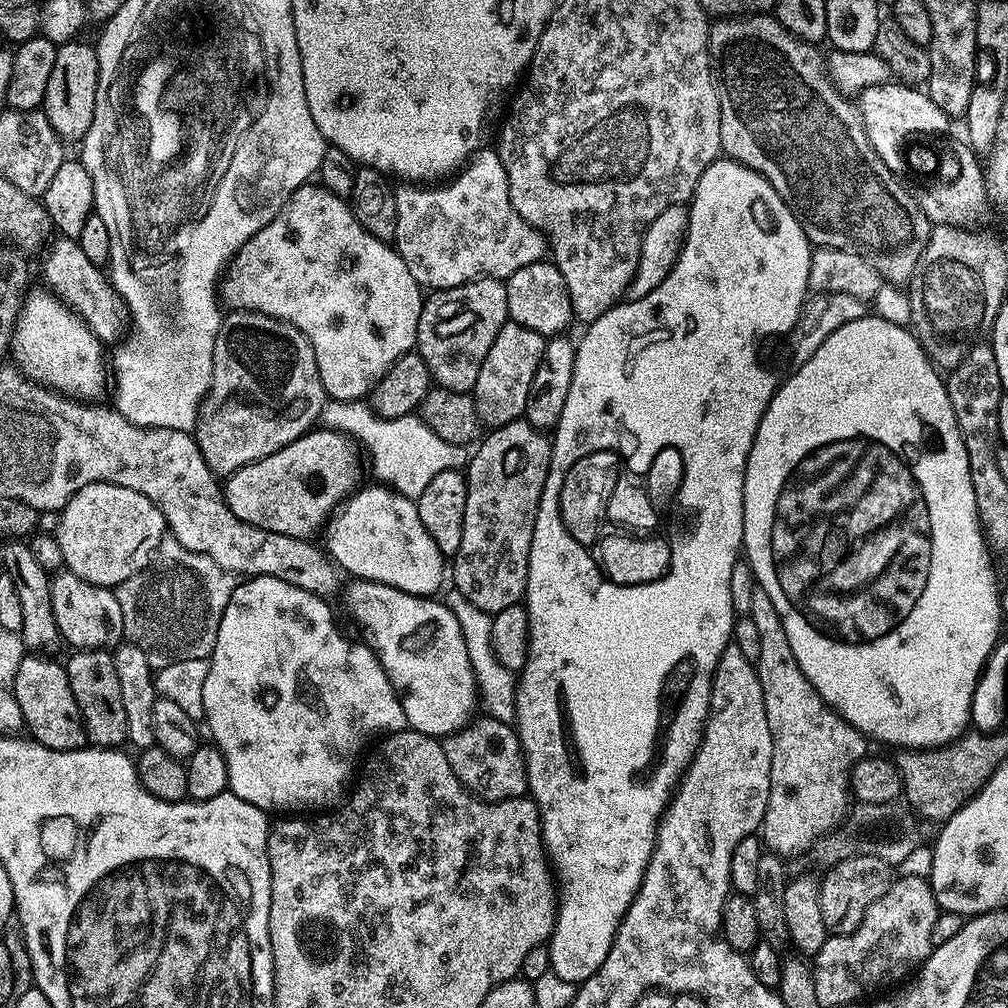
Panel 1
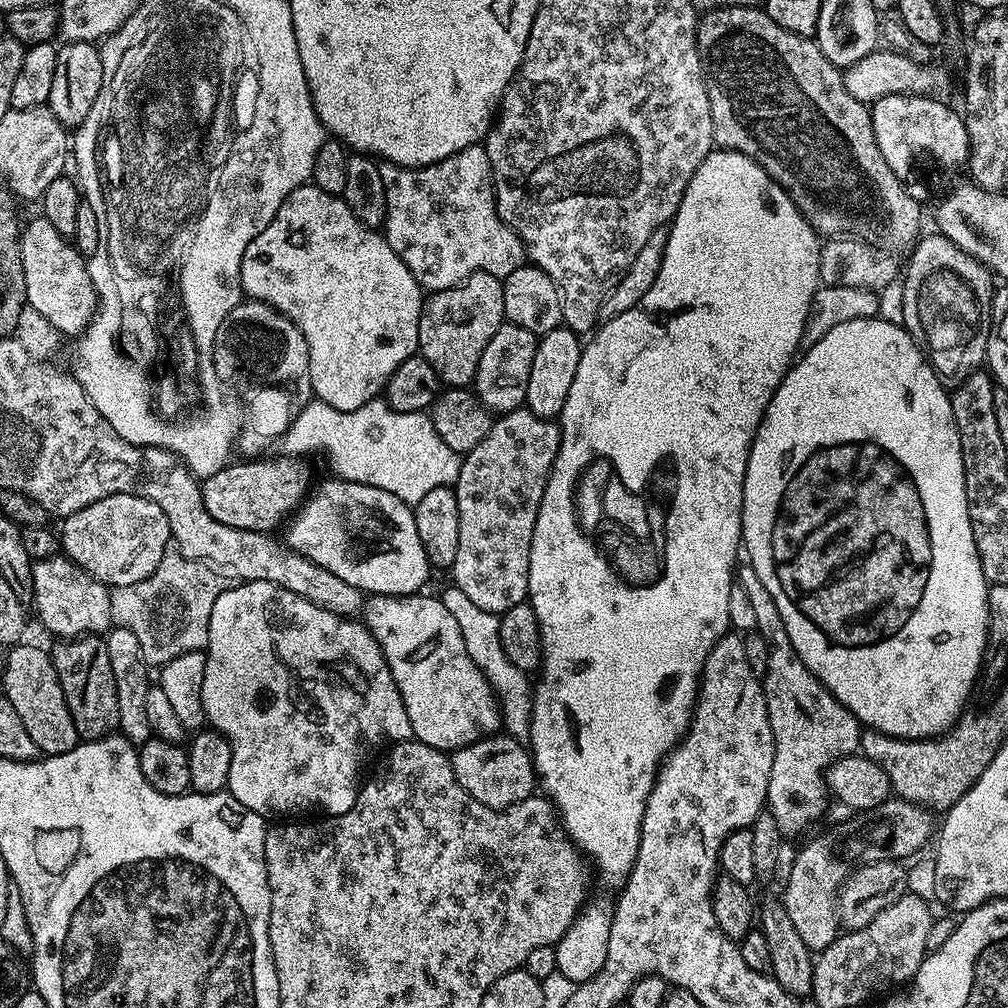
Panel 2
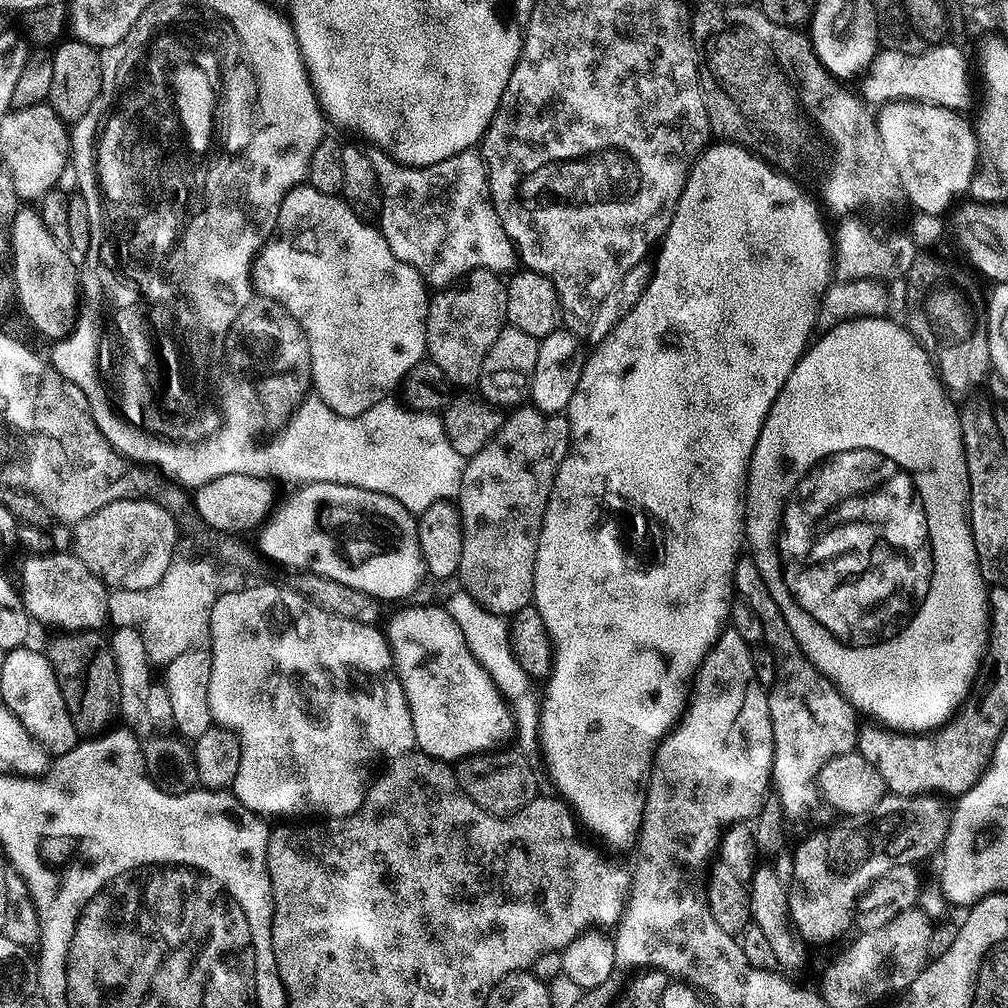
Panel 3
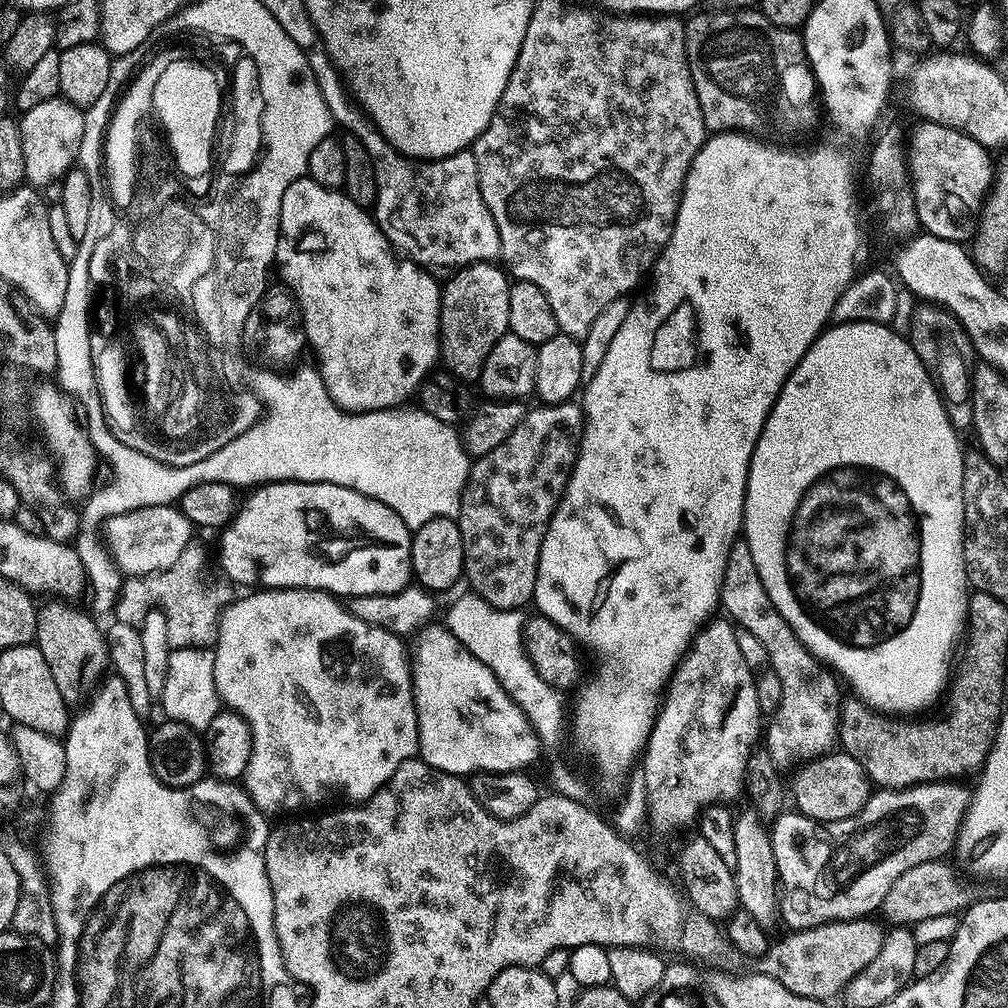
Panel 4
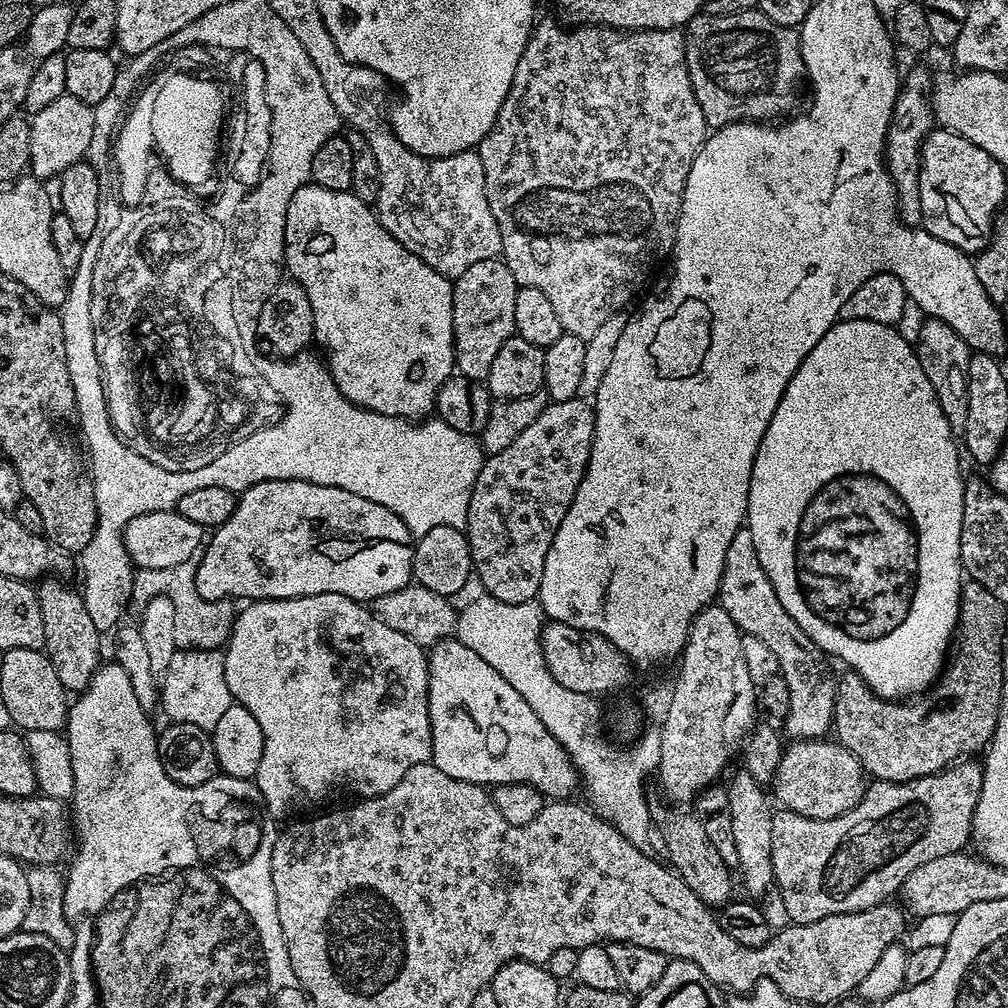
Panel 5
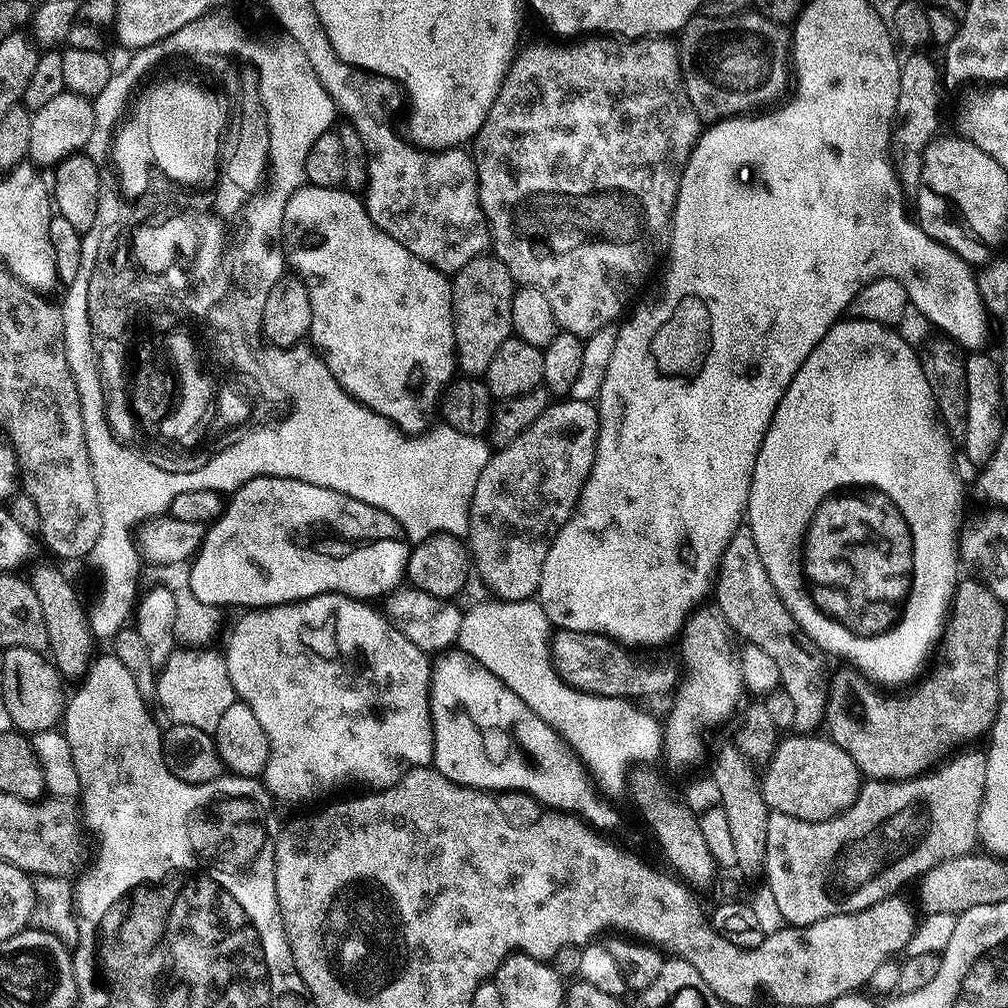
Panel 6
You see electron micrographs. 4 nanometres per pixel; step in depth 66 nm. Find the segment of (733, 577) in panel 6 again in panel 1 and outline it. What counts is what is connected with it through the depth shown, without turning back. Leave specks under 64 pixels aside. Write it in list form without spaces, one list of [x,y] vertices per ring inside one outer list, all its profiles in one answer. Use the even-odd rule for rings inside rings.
[[[759,586],[754,590],[754,610],[750,619],[754,622],[754,626],[758,626],[758,634],[762,634],[762,651],[755,660],[756,673],[762,682],[762,694],[764,695],[764,705],[766,706],[766,714],[770,722],[770,734],[772,735],[772,761],[770,762],[770,798],[766,806],[766,814],[764,815],[764,823],[762,825],[762,840],[772,852],[783,858],[799,857],[801,854],[807,853],[814,844],[825,833],[831,832],[837,825],[845,819],[846,813],[849,811],[850,803],[850,777],[852,775],[852,767],[860,760],[865,759],[869,755],[869,741],[854,726],[850,726],[843,718],[841,718],[830,705],[821,698],[818,690],[814,690],[814,686],[806,678],[806,674],[802,674],[802,666],[798,666],[798,658],[794,658],[794,650],[790,650],[790,638],[786,638],[786,630],[782,626],[782,618],[778,614],[778,610],[774,610],[774,602],[770,602],[770,594],[766,594],[766,590],[762,590]]]

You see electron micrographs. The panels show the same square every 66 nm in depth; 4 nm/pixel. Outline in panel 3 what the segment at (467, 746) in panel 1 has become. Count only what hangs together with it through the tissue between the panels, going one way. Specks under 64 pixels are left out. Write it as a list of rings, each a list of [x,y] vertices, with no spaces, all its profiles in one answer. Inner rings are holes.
[[[493,750],[481,752],[478,756],[466,756],[454,768],[458,782],[466,795],[491,816],[501,818],[522,810],[522,806],[535,800],[538,795],[536,772],[528,761],[529,757],[516,750],[504,751],[508,750]]]

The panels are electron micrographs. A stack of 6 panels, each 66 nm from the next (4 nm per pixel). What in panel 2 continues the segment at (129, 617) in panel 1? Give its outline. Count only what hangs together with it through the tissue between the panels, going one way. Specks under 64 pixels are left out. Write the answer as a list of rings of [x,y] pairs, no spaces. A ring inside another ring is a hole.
[[[169,551],[150,578],[134,586],[111,589],[110,608],[113,621],[119,627],[130,630],[138,638],[145,662],[149,666],[162,666],[178,658],[180,654],[207,649],[214,604],[218,602],[218,596],[226,591],[226,584],[219,575],[223,576],[213,565],[203,560],[191,560],[181,556],[179,551]]]

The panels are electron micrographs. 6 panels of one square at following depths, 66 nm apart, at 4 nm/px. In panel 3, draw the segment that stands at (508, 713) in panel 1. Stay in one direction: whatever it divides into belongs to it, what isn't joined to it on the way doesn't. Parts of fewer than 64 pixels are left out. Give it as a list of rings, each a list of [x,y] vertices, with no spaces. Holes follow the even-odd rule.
[[[457,590],[446,601],[446,607],[450,618],[458,622],[458,630],[462,630],[462,638],[466,638],[470,654],[474,654],[474,658],[484,667],[486,674],[490,674],[494,686],[508,701],[508,709],[512,711],[512,722],[518,740],[520,736],[519,751],[524,754],[531,753],[532,744],[534,748],[538,740],[542,696],[532,677],[526,674],[526,670],[522,670],[522,666],[518,666],[518,658],[514,658],[508,637],[509,621],[486,610],[473,596],[463,590]]]

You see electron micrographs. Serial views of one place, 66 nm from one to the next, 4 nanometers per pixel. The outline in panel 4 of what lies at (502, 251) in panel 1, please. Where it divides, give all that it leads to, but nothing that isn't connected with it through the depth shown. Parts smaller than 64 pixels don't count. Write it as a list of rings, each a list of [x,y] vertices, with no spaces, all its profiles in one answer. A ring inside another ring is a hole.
[[[323,50],[309,51],[308,61],[314,70],[314,78],[318,82],[322,98],[334,114],[335,123],[339,127],[341,124],[345,128],[343,130],[345,133],[358,137],[362,146],[366,146],[366,154],[370,154],[376,175],[374,219],[376,225],[384,231],[384,237],[392,243],[393,249],[429,270],[437,270],[436,268],[455,270],[465,268],[468,264],[495,261],[500,256],[500,235],[498,226],[482,198],[480,171],[472,151],[456,152],[441,160],[413,160],[410,156],[403,156],[398,149],[386,142],[386,138],[376,129],[375,124],[350,99],[345,81],[329,59],[328,53]]]

